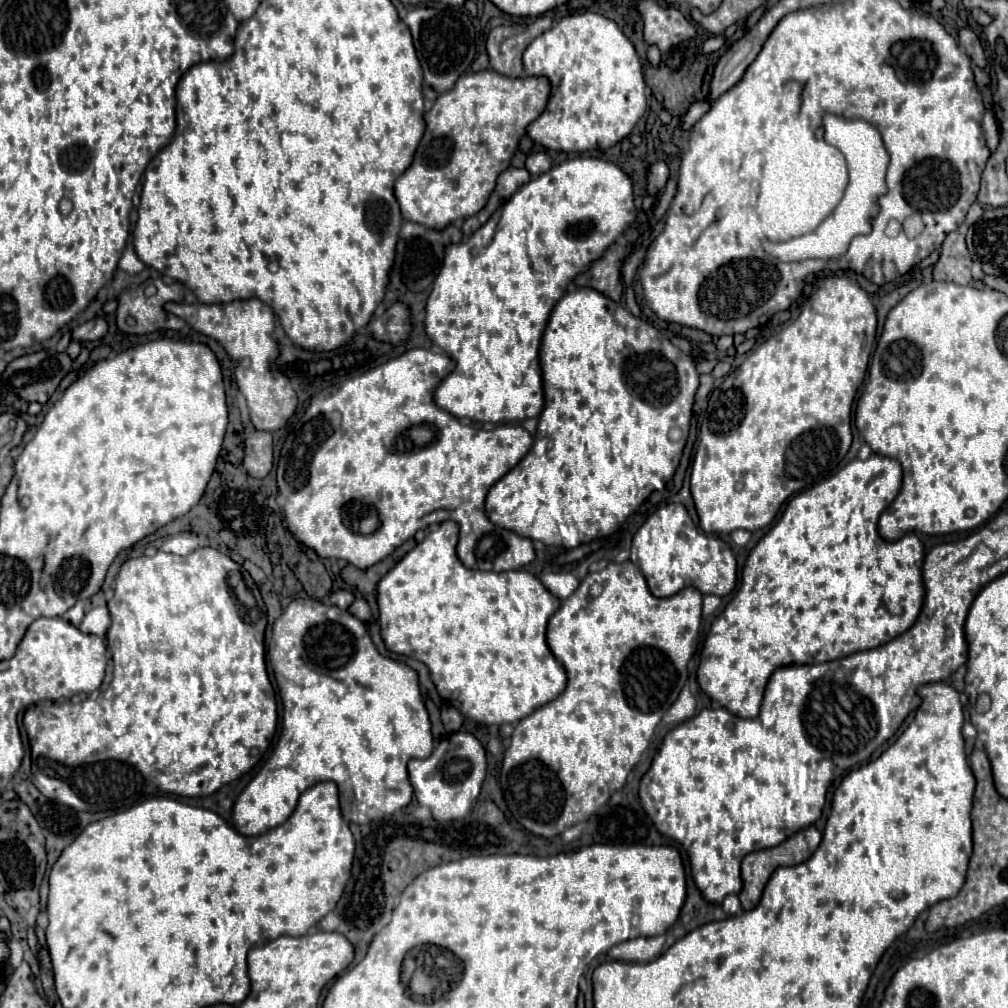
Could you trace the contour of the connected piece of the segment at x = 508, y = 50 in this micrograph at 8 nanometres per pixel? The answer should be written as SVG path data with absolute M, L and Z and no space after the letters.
M541 16L535 22L527 24L523 30L515 32L515 28L495 28L487 38L487 54L491 60L491 68L499 74L517 78L523 76L523 62L521 56L529 42L551 28L551 18Z

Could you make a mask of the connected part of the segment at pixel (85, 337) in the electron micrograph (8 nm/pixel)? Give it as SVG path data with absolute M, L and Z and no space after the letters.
M95 318L95 320L89 320L81 326L77 326L71 336L73 336L73 340L83 344L83 342L91 342L91 340L101 338L105 332L107 332L107 322L103 318Z

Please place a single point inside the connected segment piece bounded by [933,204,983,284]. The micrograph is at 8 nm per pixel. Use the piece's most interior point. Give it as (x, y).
(954, 265)

